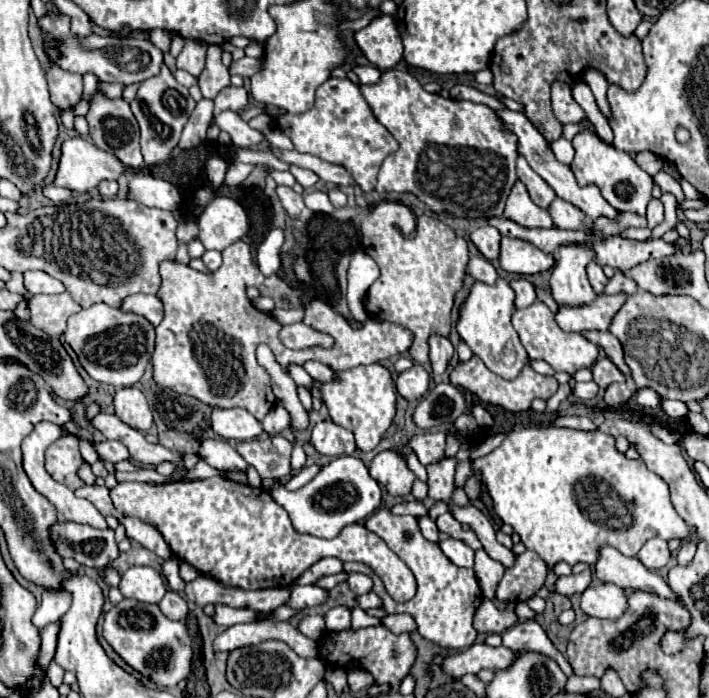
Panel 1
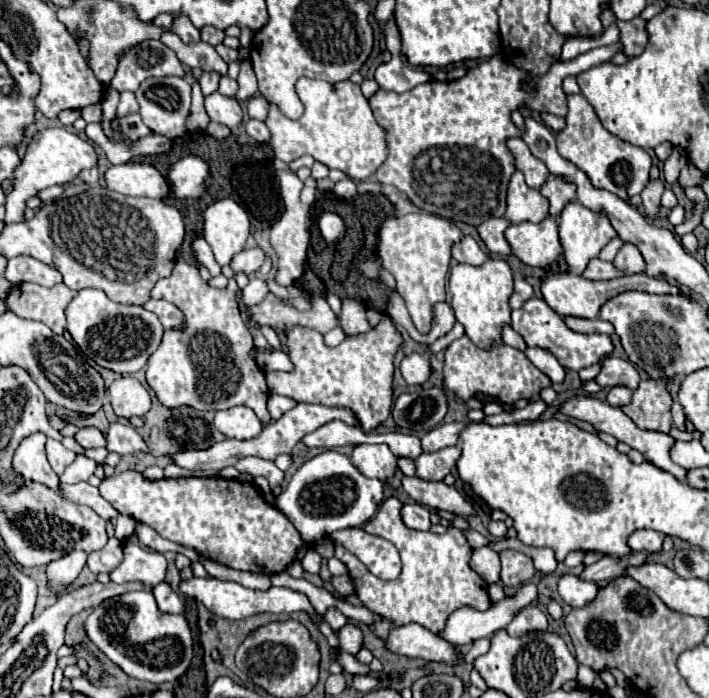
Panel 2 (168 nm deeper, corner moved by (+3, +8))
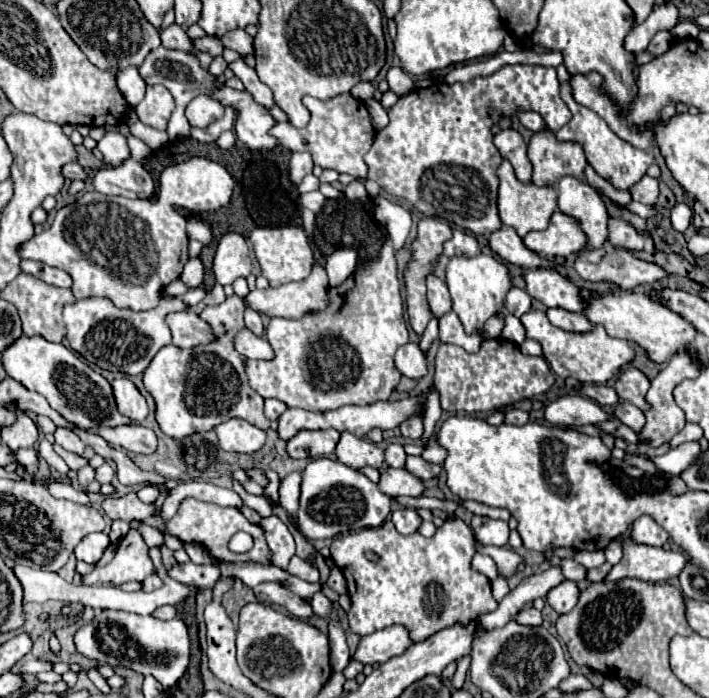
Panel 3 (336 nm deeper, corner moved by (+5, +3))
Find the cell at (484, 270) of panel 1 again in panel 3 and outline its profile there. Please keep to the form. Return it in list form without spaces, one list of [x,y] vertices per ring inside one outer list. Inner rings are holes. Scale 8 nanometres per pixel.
[[[453,228],[453,238],[443,244],[443,254],[447,258],[453,256],[475,256],[479,250],[479,244],[473,234],[465,232],[463,228]]]

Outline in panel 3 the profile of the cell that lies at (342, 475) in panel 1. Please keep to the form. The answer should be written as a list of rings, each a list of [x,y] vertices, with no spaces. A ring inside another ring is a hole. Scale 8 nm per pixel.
[[[317,458],[303,470],[301,508],[297,526],[307,540],[335,538],[361,528],[377,528],[391,512],[391,498],[383,496],[367,476],[331,458]]]

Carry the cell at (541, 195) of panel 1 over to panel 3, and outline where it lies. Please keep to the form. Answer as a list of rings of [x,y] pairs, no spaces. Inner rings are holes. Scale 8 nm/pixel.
[[[505,128],[495,134],[495,146],[503,158],[511,160],[519,180],[531,180],[531,162],[527,158],[527,144],[521,134],[513,128]]]

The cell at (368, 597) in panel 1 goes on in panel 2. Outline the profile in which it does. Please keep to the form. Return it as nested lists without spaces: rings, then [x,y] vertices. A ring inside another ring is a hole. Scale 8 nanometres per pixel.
[[[349,575],[333,577],[333,579],[331,579],[331,585],[335,587],[335,591],[337,591],[337,593],[341,593],[341,595],[345,595],[345,597],[349,597],[349,595],[353,595],[353,593],[355,593],[355,585],[353,585],[353,581],[351,581],[351,577],[349,577]]]

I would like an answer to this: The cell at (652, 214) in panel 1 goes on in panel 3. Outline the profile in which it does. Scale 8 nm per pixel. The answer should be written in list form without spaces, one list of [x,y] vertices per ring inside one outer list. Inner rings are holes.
[[[643,176],[635,186],[629,188],[629,194],[635,202],[643,202],[643,204],[655,204],[657,196],[659,196],[659,182],[651,176]]]

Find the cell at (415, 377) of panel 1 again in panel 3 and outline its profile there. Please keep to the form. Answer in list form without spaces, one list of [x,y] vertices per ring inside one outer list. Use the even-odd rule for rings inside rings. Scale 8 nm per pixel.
[[[407,342],[397,348],[395,366],[403,376],[413,380],[419,380],[421,376],[427,374],[427,360],[417,342]]]

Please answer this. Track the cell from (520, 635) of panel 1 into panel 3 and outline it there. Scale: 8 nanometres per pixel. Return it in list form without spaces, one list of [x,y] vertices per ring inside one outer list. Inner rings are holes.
[[[523,608],[519,614],[517,614],[517,618],[515,620],[519,620],[519,624],[525,624],[525,626],[539,626],[541,624],[541,612],[537,610],[537,608]]]

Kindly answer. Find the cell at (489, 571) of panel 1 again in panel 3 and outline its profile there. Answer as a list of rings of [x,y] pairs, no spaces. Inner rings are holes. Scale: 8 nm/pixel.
[[[475,552],[475,556],[473,556],[473,568],[475,568],[477,572],[483,572],[489,580],[495,580],[495,578],[499,576],[495,562],[493,562],[489,556],[481,554],[481,552]]]

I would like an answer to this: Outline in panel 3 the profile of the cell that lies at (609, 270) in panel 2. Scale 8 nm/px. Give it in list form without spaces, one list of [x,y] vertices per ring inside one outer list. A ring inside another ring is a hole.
[[[613,248],[609,250],[597,264],[591,264],[587,260],[577,258],[575,260],[575,272],[589,282],[613,282],[621,288],[639,288],[643,284],[653,284],[665,276],[669,276],[667,270],[663,270],[655,262],[647,262],[637,258],[631,250],[625,248]]]

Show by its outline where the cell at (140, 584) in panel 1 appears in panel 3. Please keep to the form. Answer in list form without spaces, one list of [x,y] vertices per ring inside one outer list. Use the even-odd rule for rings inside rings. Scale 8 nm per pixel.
[[[129,530],[129,534],[119,542],[115,558],[107,566],[97,567],[82,576],[83,585],[125,584],[131,580],[145,580],[155,574],[155,566],[149,558],[149,546],[145,544],[139,530]]]

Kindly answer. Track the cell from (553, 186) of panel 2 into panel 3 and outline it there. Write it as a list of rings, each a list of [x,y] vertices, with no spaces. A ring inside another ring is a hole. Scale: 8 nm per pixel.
[[[543,128],[533,134],[527,144],[529,160],[533,164],[533,182],[555,186],[563,176],[585,176],[585,154],[577,142],[561,142],[555,132]]]

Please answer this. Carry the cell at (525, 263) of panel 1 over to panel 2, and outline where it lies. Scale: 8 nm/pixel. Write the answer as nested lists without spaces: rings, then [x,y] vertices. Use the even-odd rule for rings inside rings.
[[[551,215],[541,223],[511,225],[505,231],[505,239],[513,255],[531,267],[547,267],[561,253],[557,221]]]

